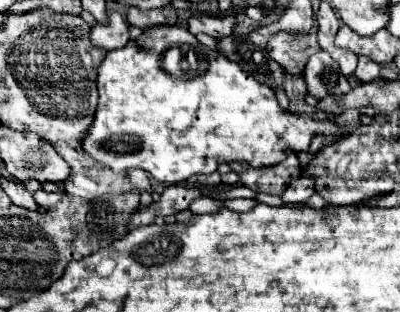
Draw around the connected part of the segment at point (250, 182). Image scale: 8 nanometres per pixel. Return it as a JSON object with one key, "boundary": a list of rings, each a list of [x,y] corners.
{"boundary":[[[289,154],[287,160],[275,166],[267,166],[267,168],[253,168],[241,162],[231,162],[229,166],[239,174],[243,186],[255,192],[267,192],[267,194],[277,194],[277,196],[281,196],[283,190],[303,174],[301,164],[295,154]]]}

